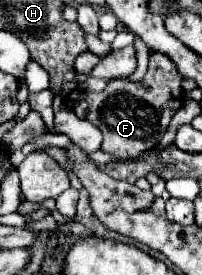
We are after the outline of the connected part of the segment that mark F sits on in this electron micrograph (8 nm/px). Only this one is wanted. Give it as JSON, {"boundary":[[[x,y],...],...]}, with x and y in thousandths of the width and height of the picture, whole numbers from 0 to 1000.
{"boundary":[[[748,189],[728,276],[698,298],[649,298],[629,284],[540,291],[520,327],[460,342],[361,335],[342,349],[342,385],[381,429],[421,429],[490,458],[510,480],[500,545],[579,575],[668,575],[708,545],[777,531],[827,480],[856,415],[906,385],[896,269],[817,196]]]}

